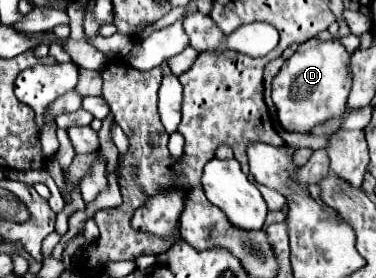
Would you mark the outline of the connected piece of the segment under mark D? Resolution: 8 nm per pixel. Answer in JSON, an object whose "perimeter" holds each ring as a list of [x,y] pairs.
{"perimeter":[[[310,39],[308,43],[302,43],[290,59],[286,59],[272,81],[272,101],[278,111],[278,123],[288,133],[308,135],[314,125],[338,119],[346,113],[350,87],[350,53],[340,43],[340,39]]]}

